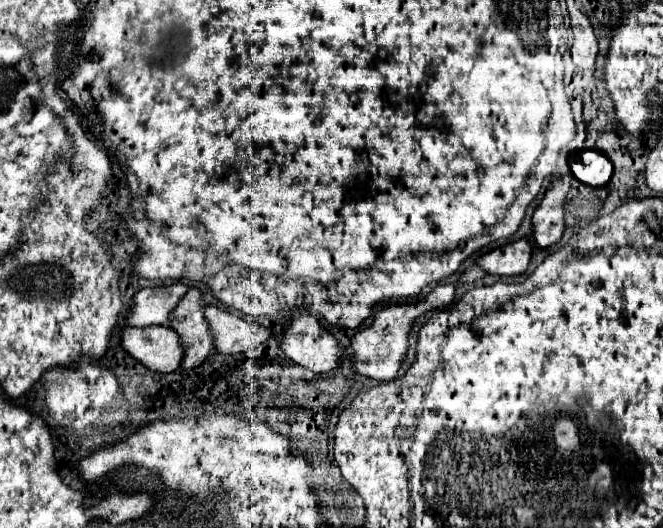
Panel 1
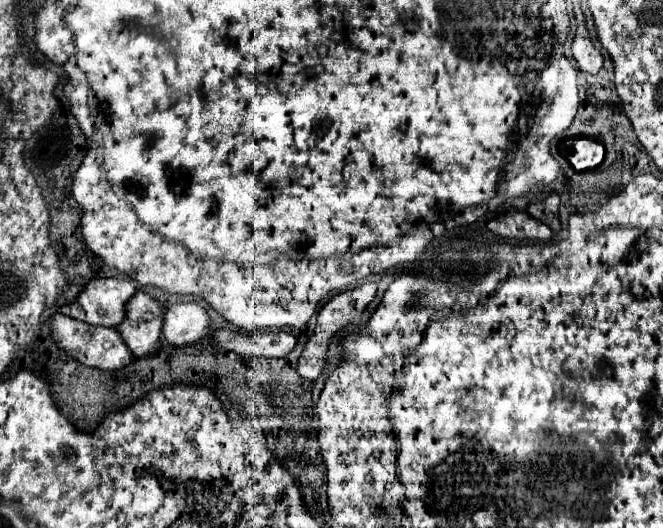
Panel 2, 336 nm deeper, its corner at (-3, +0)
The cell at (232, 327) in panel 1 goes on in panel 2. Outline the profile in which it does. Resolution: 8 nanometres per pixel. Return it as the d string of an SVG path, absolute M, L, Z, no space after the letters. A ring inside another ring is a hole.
M197 302L173 304L165 312L163 334L175 346L195 344L197 340L209 336L209 314Z

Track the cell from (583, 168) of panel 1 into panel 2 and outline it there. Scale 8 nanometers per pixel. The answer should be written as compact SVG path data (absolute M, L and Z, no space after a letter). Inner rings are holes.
M567 138L559 146L563 158L571 162L577 172L597 168L605 158L605 148L593 138Z

